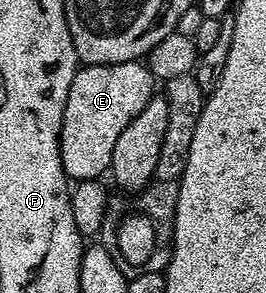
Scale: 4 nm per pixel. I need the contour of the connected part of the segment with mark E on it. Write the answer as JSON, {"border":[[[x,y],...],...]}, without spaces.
{"border":[[[139,60],[123,61],[117,65],[84,65],[77,68],[70,83],[70,95],[66,95],[66,111],[62,115],[60,132],[60,158],[64,173],[73,182],[95,181],[103,178],[111,170],[114,142],[122,135],[122,127],[150,103],[154,95],[154,78],[147,64]]]}

